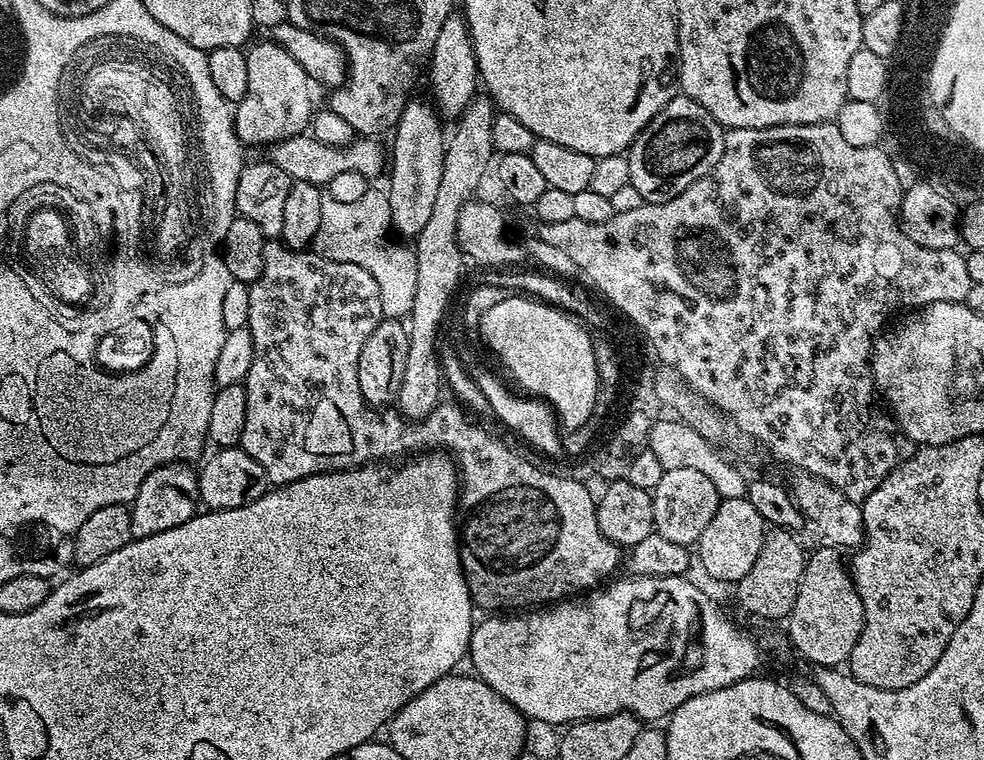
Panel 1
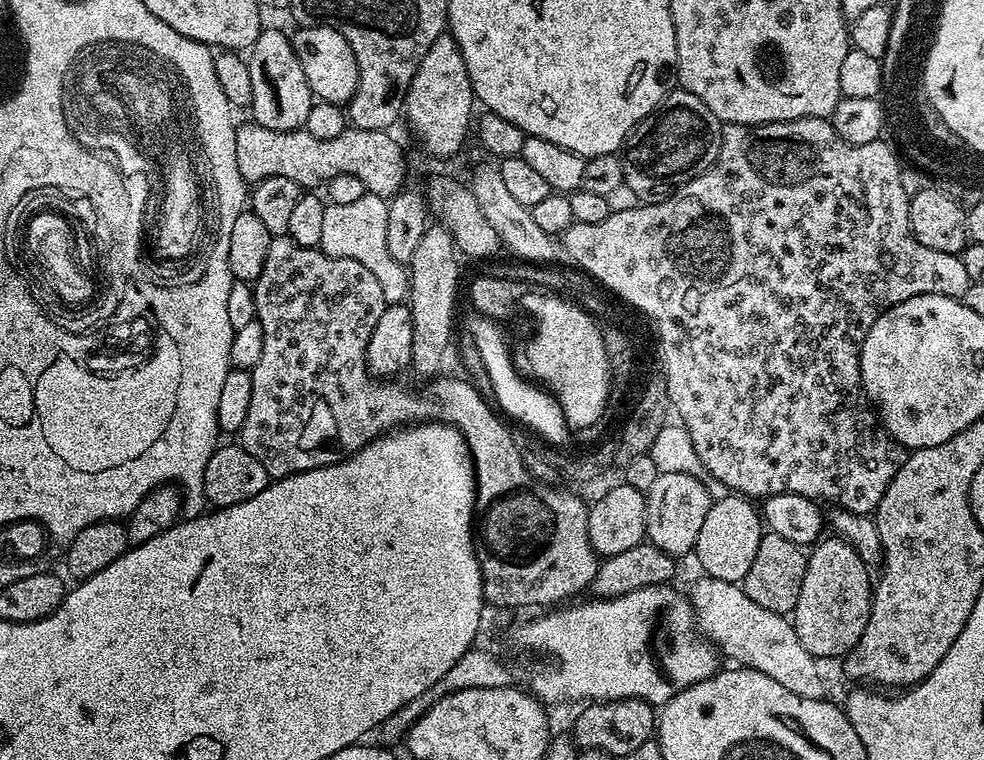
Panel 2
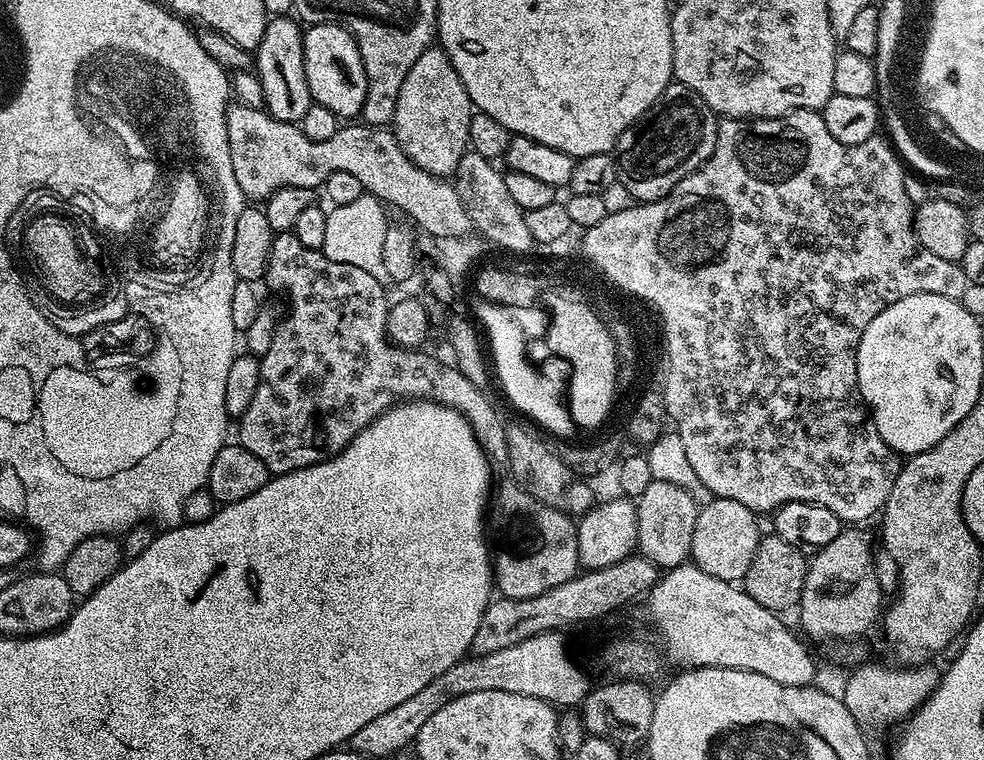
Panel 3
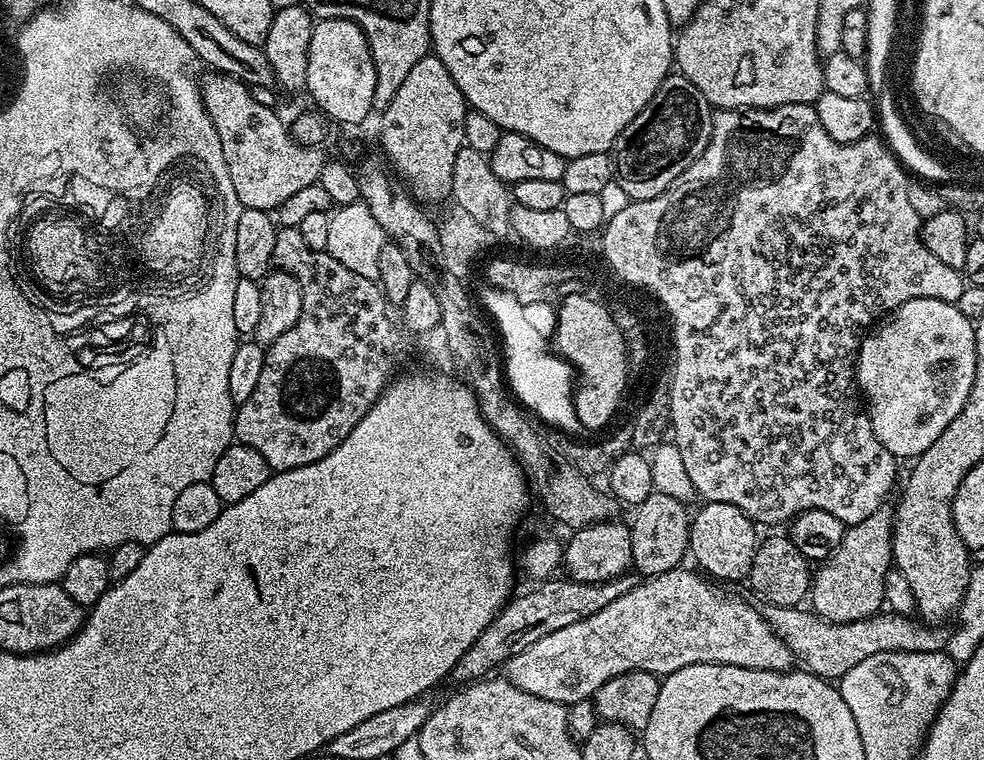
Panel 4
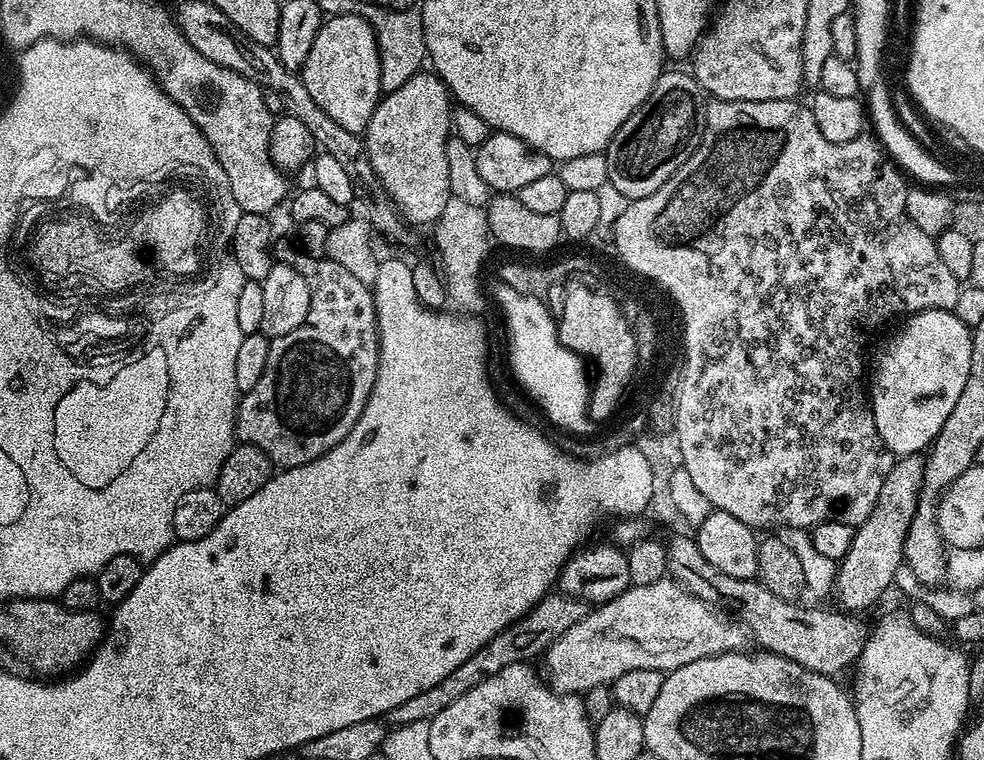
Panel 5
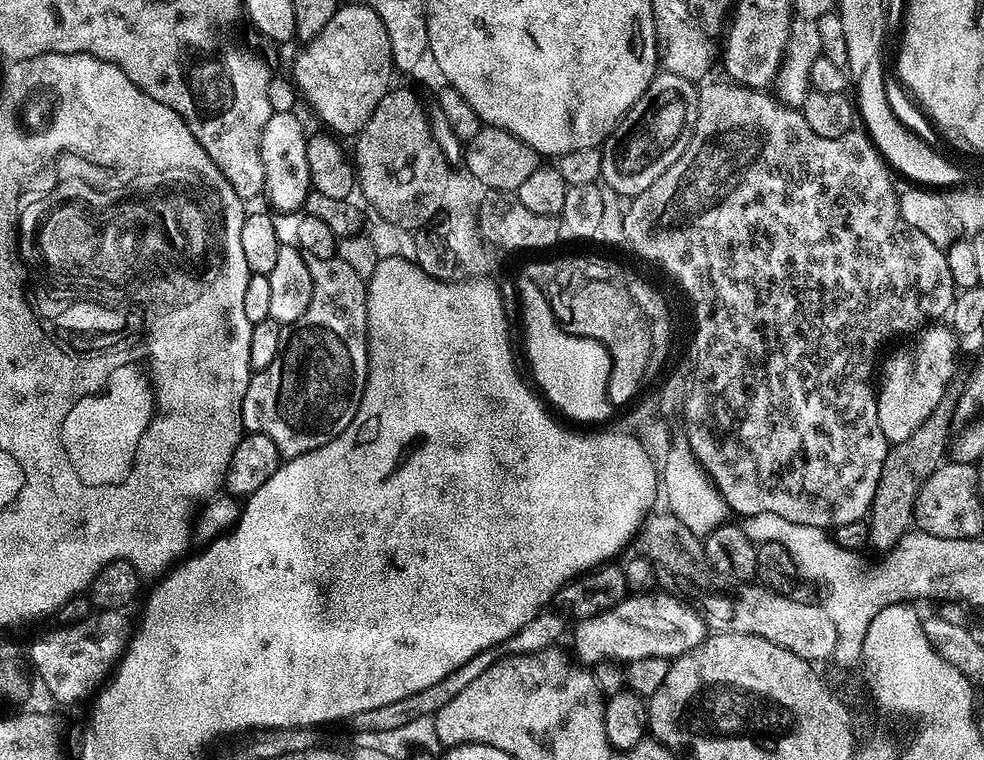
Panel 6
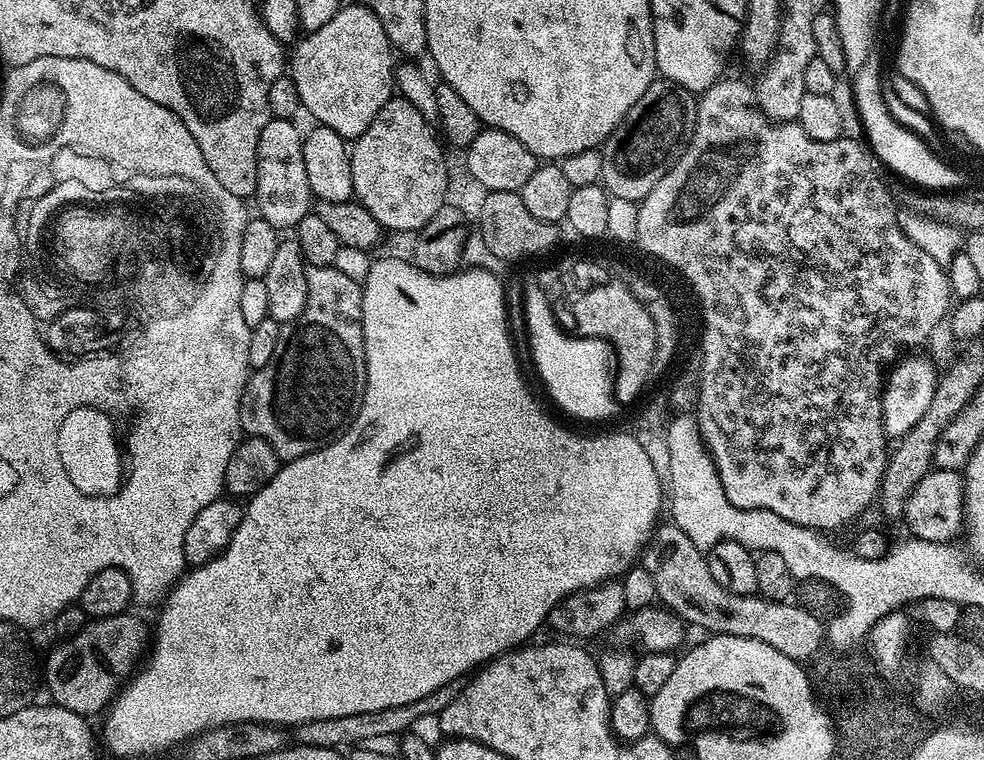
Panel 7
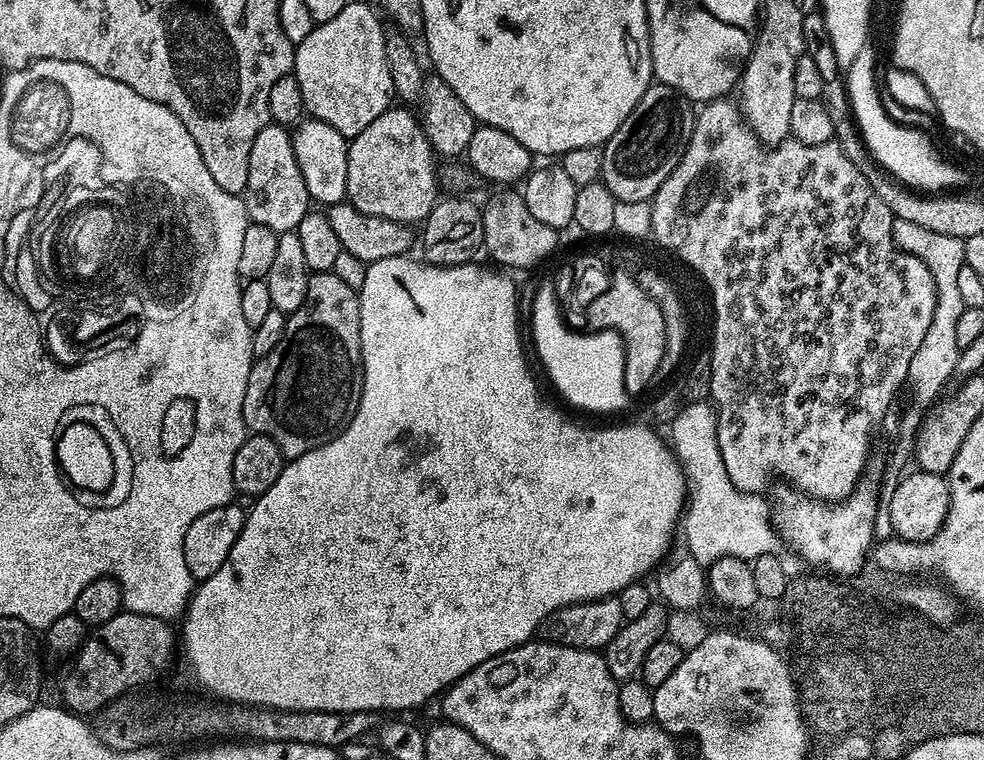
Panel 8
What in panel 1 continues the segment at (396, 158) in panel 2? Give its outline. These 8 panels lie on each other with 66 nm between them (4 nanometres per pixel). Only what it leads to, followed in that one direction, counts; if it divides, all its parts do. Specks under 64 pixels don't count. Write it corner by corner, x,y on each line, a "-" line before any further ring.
311,134
291,136
280,140
267,149
267,159
278,170
286,170
286,174
293,181
301,180
317,186
327,186
330,178
343,172
354,170
369,178
375,178
380,171
386,168
386,148
380,145
376,138
353,138
346,146
326,146
318,142

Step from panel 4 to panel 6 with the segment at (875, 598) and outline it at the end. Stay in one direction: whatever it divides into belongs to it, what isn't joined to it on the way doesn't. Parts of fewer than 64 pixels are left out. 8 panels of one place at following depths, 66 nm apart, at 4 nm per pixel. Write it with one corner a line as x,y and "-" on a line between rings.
946,396
942,402
938,404
932,412
930,418
923,423
922,426
914,432
914,434
901,444
893,444
888,449
888,457
882,466
882,478
878,478
878,490
874,490
874,502
872,503
872,511
867,517
867,539
872,542
876,548
884,548
883,550
891,550
909,531
914,524
914,511
916,508
916,499
918,498
918,490
922,490
922,486
926,482
926,478
930,478
930,474
936,471
940,456
940,447
944,444
950,432
951,424
954,424
955,417
955,399

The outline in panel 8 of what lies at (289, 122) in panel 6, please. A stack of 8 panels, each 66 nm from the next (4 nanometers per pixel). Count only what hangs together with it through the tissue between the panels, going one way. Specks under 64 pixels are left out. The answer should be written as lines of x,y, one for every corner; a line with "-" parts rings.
270,122
258,130
258,138
254,138
254,146
250,146
250,170
246,173
242,199
249,221
270,226
277,234
295,230
310,211
306,182
302,170
298,170
298,158
294,158
292,132
285,125

